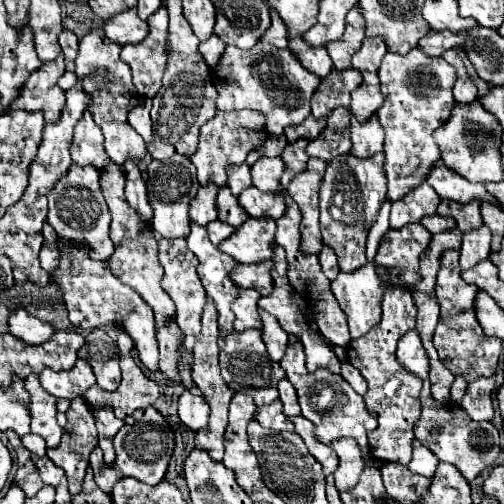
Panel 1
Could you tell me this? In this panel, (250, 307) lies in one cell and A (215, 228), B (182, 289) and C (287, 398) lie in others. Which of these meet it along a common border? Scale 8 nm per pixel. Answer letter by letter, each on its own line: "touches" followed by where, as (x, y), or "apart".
A: apart
B: apart
C: apart

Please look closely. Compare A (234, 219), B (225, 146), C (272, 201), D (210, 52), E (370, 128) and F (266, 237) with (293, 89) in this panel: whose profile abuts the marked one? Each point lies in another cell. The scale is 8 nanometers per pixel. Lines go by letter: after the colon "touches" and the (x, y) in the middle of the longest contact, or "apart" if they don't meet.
A: apart
B: touches (249, 109)
C: apart
D: touches (219, 59)
E: apart
F: apart

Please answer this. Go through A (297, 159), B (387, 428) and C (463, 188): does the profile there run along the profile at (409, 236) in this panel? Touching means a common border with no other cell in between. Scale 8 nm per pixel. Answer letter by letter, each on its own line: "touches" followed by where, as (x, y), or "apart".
A: apart
B: touches (399, 285)
C: apart

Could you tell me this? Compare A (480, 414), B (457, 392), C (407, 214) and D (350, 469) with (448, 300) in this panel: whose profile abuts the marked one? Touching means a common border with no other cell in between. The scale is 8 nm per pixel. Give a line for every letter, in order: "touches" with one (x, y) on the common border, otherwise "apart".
A: touches (480, 376)
B: touches (463, 378)
C: apart
D: apart

